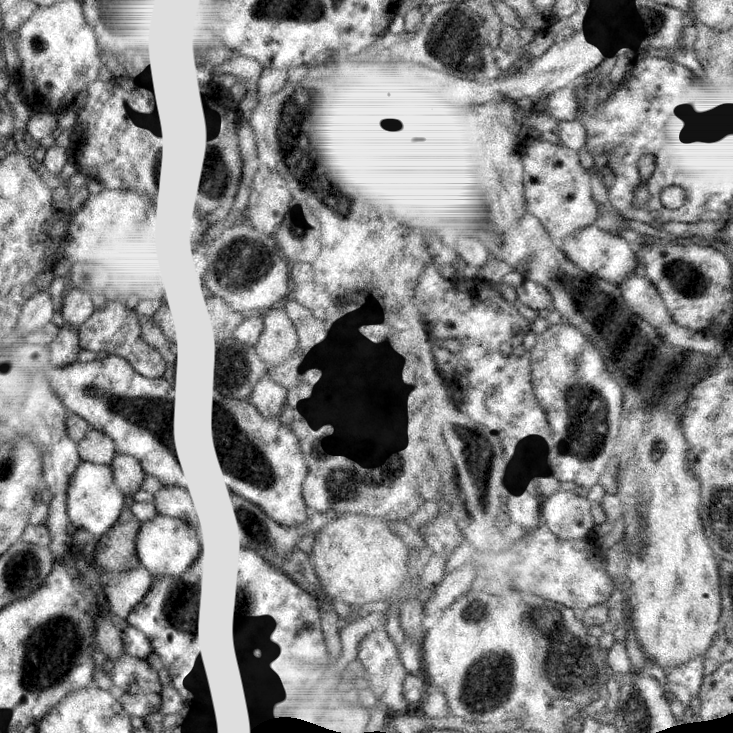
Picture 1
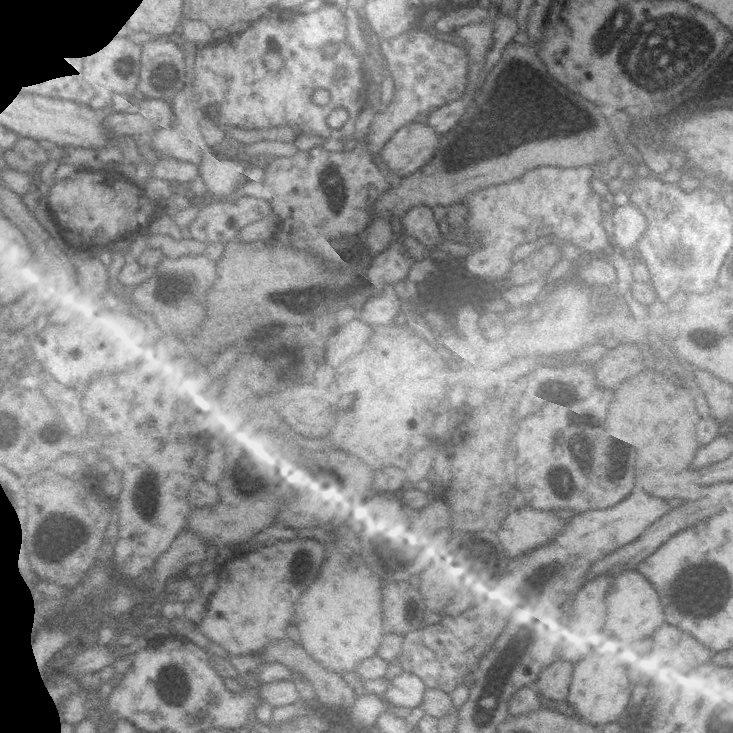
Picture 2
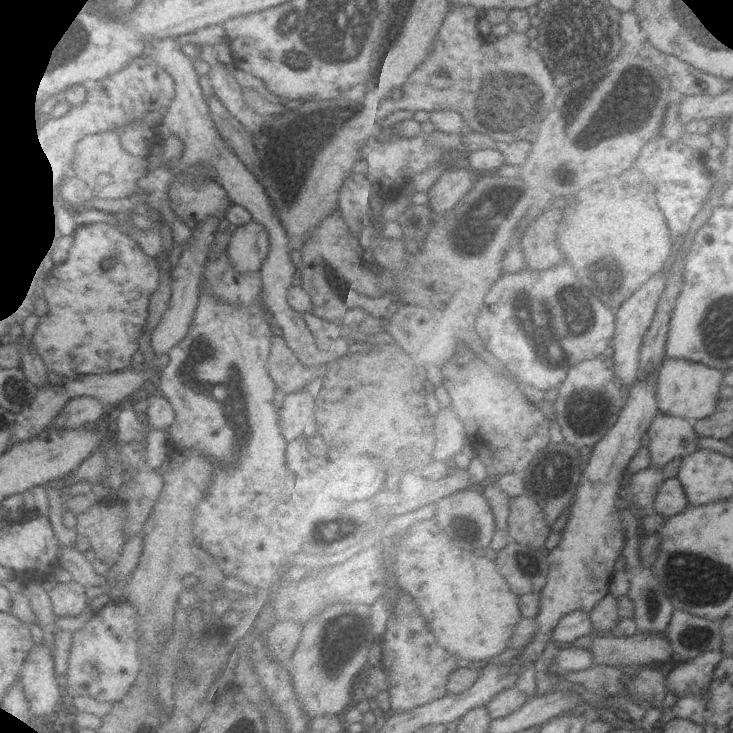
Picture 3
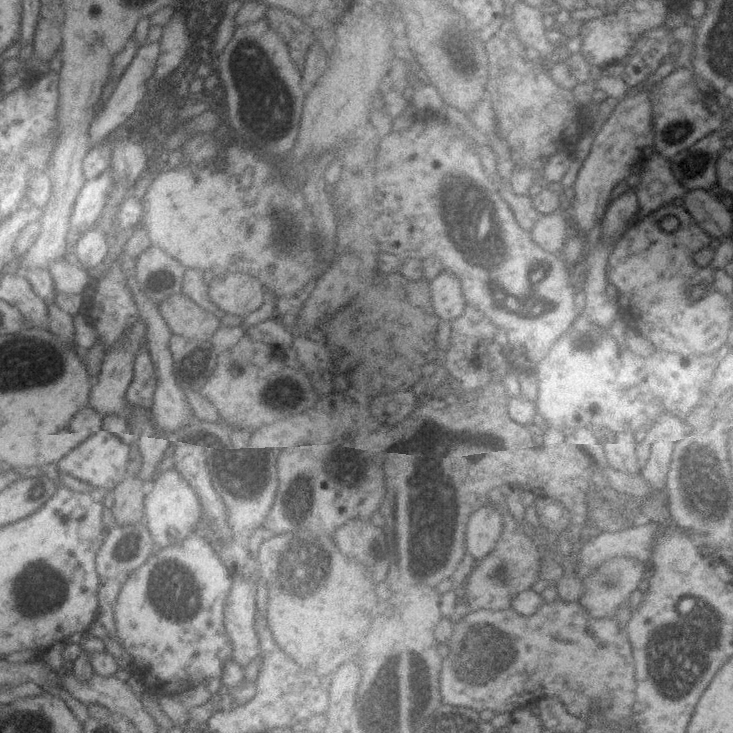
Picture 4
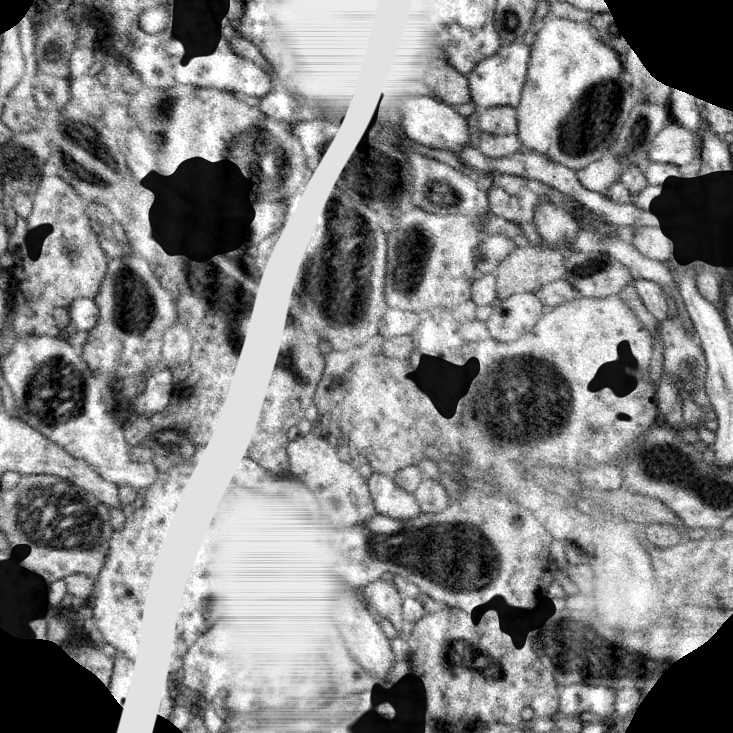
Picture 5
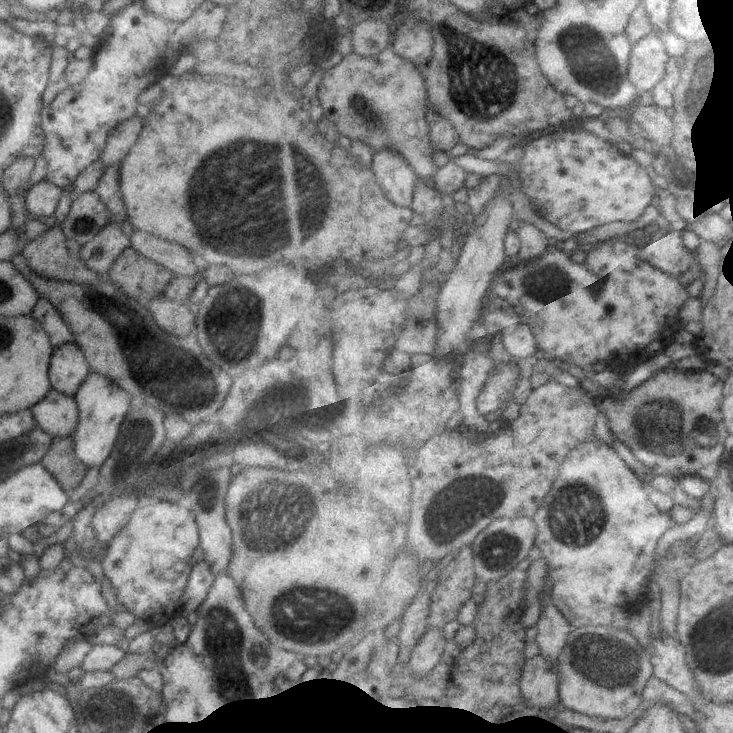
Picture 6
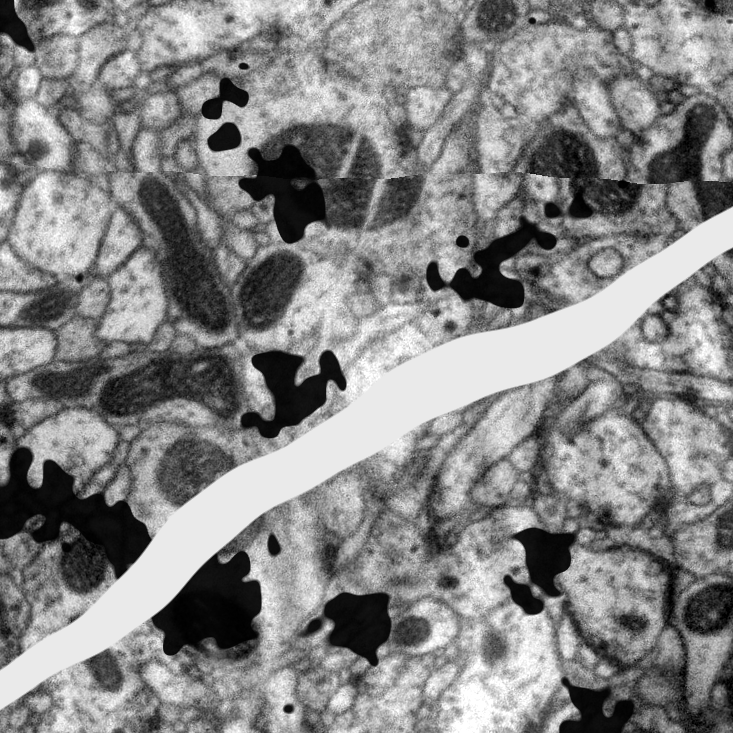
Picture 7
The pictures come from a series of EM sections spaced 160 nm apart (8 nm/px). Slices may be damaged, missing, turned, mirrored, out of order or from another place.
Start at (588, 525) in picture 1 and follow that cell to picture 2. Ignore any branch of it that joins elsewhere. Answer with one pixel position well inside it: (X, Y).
(629, 222)

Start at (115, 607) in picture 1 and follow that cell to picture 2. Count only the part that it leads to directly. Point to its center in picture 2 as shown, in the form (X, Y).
(670, 646)

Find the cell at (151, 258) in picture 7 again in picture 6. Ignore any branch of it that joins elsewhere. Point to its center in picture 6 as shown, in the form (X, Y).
(100, 405)

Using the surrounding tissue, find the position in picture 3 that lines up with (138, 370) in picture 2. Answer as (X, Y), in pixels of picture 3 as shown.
(159, 634)

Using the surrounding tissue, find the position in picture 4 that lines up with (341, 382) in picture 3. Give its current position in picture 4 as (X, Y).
(412, 330)

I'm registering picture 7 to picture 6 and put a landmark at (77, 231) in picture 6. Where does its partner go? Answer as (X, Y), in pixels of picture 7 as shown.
(126, 127)

